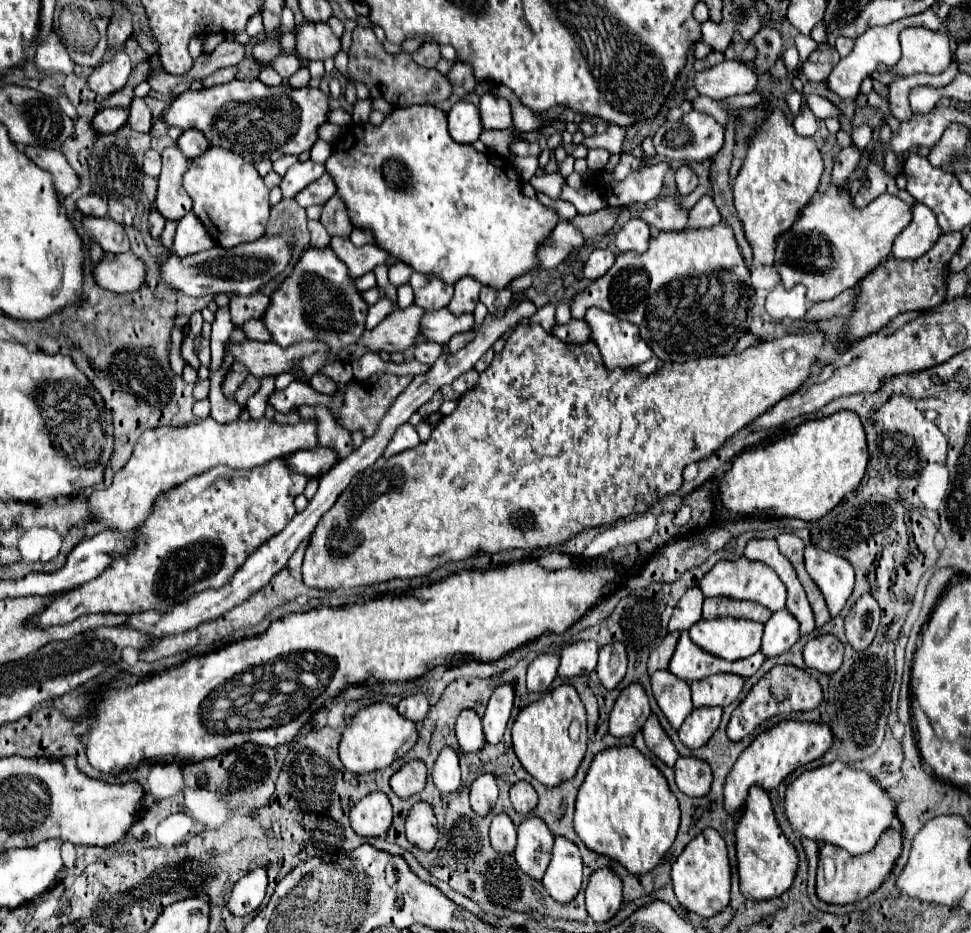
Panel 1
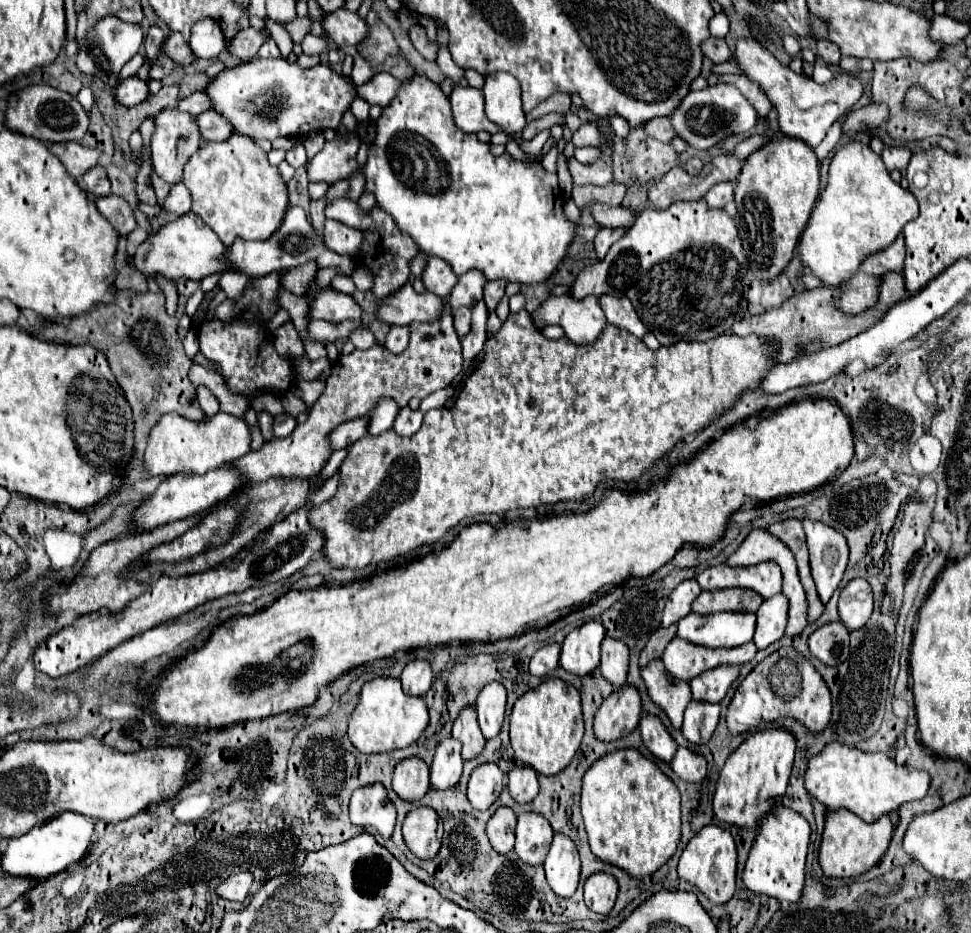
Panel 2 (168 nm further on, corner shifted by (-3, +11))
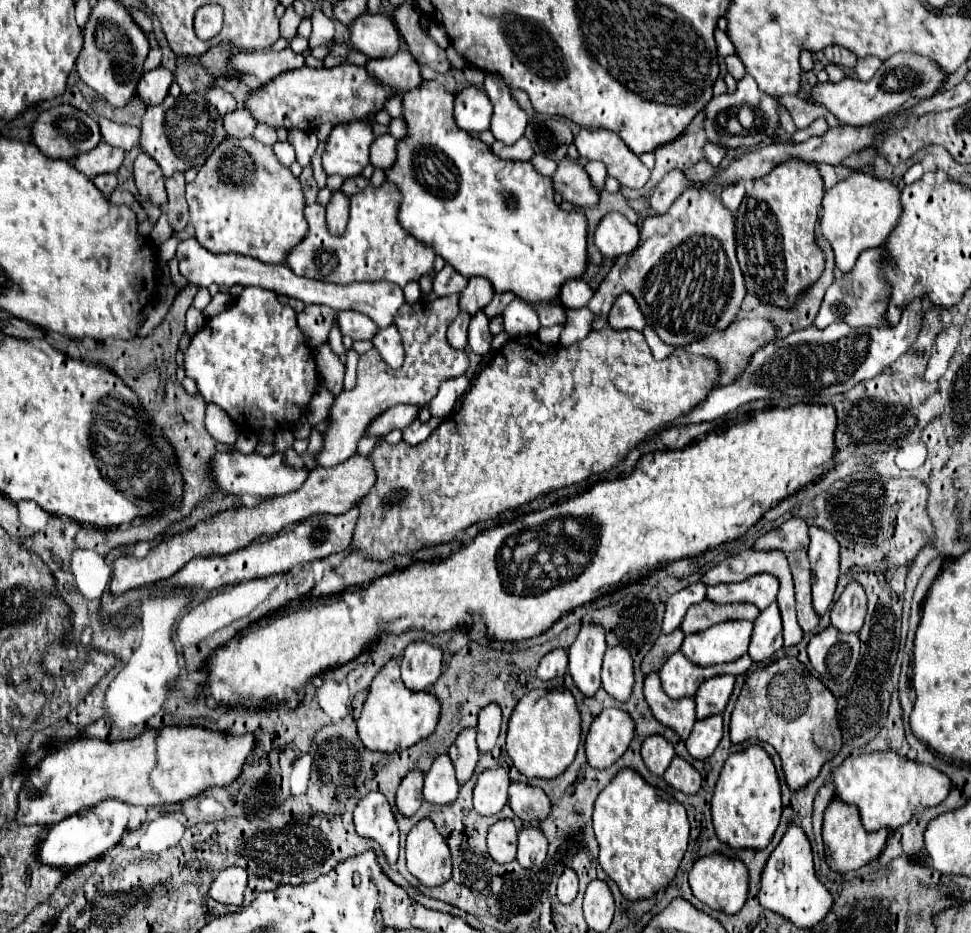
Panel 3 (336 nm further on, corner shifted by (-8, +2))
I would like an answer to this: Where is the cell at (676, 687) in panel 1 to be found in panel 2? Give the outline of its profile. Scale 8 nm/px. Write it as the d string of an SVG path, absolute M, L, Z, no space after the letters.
M655 659L647 667L643 667L641 669L641 679L647 687L647 695L651 697L651 701L667 713L667 717L669 717L669 721L675 729L681 729L683 711L685 711L687 703L691 701L689 683L687 681L685 683L675 681L663 669L661 659Z

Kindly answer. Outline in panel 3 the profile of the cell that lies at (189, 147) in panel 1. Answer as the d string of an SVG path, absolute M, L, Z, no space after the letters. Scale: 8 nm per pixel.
M234 110L224 116L224 132L228 138L248 138L256 128L256 120L246 110Z

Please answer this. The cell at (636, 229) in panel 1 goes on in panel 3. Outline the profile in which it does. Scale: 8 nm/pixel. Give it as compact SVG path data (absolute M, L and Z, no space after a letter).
M568 158L558 162L558 170L552 180L554 190L562 192L564 200L568 200L576 208L594 208L600 202L600 192L592 184L590 176L582 166L572 164Z

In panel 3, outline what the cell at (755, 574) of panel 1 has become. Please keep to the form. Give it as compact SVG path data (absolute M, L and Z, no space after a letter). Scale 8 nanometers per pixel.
M756 574L744 582L708 586L706 598L716 604L750 602L758 606L758 610L766 610L776 600L778 590L780 590L780 582L776 582L776 576Z

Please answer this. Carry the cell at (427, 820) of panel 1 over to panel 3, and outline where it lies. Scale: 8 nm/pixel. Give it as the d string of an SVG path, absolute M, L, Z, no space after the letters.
M428 818L420 820L406 838L406 860L408 870L424 884L424 886L440 886L452 874L450 850L442 838L442 834L428 822Z

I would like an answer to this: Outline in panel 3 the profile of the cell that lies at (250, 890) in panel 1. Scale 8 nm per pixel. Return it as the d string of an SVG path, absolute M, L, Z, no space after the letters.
M232 866L218 874L218 878L210 886L210 896L222 904L240 906L244 902L244 894L248 888L248 874L244 868Z

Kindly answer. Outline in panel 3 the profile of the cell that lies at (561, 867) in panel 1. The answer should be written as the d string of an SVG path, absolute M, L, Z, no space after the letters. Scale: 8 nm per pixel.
M566 868L558 880L558 900L570 904L578 894L578 876L572 868Z

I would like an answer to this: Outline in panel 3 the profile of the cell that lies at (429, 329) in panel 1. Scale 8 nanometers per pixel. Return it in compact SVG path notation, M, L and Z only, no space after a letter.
M194 236L188 238L188 240L182 240L178 244L176 258L178 258L178 264L180 264L180 274L190 284L196 284L196 286L218 284L218 286L226 286L226 288L230 288L234 284L260 286L264 290L272 290L272 292L278 292L278 294L298 298L306 304L326 304L326 306L334 308L336 312L340 312L340 310L358 310L358 312L366 314L368 318L372 318L372 322L378 328L392 326L396 314L406 304L402 288L392 284L392 282L374 282L374 284L364 282L364 284L348 284L348 286L316 282L316 280L308 280L308 278L300 278L300 276L292 274L292 270L288 266L282 266L282 264L264 264L260 260L238 256L238 254L212 254L210 250L204 250L204 246L200 246L200 242L194 240Z

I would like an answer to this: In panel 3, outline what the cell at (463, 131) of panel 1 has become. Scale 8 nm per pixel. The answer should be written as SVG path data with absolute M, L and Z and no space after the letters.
M474 86L458 92L454 100L454 118L456 124L466 132L488 130L492 120L492 104L486 92Z

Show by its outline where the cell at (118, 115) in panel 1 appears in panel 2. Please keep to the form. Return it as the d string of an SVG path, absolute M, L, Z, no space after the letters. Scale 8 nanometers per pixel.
M137 75L123 79L115 89L115 97L119 97L123 105L139 105L147 99L147 95L149 95L149 83L147 79L139 79Z

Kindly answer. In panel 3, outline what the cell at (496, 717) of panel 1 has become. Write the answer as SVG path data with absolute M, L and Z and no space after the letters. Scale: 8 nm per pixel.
M488 704L478 714L478 748L480 752L490 752L496 746L498 734L500 734L500 722L502 722L502 710L498 704Z

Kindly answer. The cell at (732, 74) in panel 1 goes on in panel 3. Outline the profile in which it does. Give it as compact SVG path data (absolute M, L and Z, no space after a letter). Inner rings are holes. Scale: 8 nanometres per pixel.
M896 54L880 66L880 70L870 82L862 82L858 78L844 78L842 82L836 84L818 82L810 88L804 100L810 106L822 106L840 122L840 126L864 126L902 108L902 104L910 98L932 96L934 90L942 84L942 80L944 74L926 58L918 58L912 54ZM886 78L888 78L888 88L886 88Z

